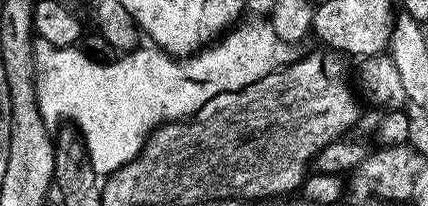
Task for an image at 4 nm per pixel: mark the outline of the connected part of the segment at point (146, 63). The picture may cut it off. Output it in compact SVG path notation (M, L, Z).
M252 22L256 23L248 23L245 27L237 26L229 30L219 41L187 57L173 57L155 46L144 45L135 51L121 54L112 63L95 63L76 47L55 47L49 43L37 42L34 58L38 109L45 123L49 125L60 123L63 119L76 123L72 125L84 140L90 165L101 177L113 175L118 169L122 169L122 165L140 156L145 141L157 127L164 123L175 123L195 117L198 109L206 105L206 101L222 93L241 91L246 85L254 85L254 81L262 81L262 77L293 62L293 44L282 42L274 33L271 22Z

